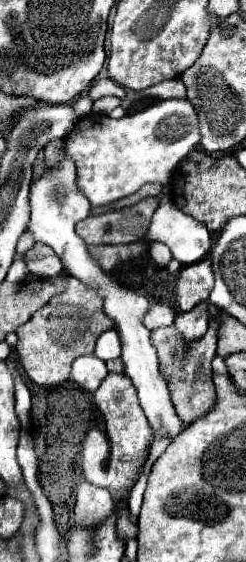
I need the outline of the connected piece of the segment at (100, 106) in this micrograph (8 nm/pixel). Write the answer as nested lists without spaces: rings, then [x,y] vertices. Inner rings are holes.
[[[101,97],[101,99],[97,99],[95,103],[93,103],[93,111],[95,113],[103,113],[103,115],[109,115],[115,107],[119,107],[121,105],[121,99],[117,99],[117,97]]]

